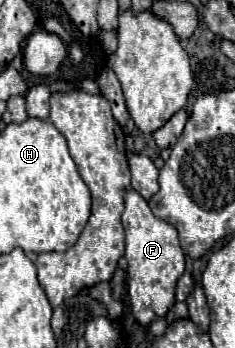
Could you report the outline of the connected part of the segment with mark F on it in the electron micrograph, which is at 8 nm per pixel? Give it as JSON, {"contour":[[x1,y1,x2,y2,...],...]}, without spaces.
{"contour":[[128,189,124,195,124,213,122,225,126,231,126,259,128,259,128,295,132,305,132,315,144,327,154,319,164,317,174,305,176,281,184,273,184,255,178,241,178,231,154,217,148,207,148,201,134,189]]}

